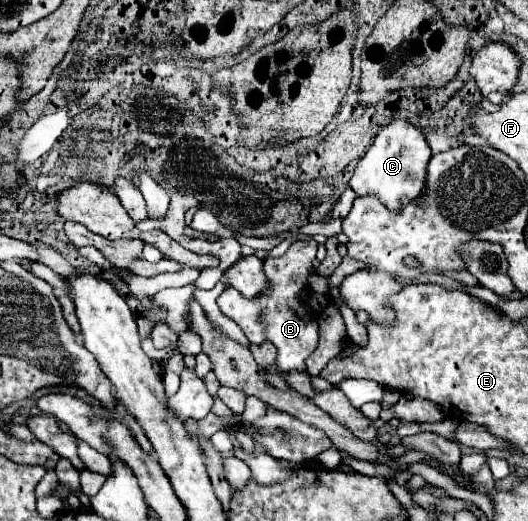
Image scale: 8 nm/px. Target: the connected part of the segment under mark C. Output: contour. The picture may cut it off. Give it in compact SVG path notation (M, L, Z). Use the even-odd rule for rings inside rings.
M395 119L379 131L375 141L371 143L367 153L355 167L349 187L353 187L357 195L375 193L389 209L399 209L403 203L417 199L419 193L423 191L429 157L431 157L431 147L423 131L405 119Z

